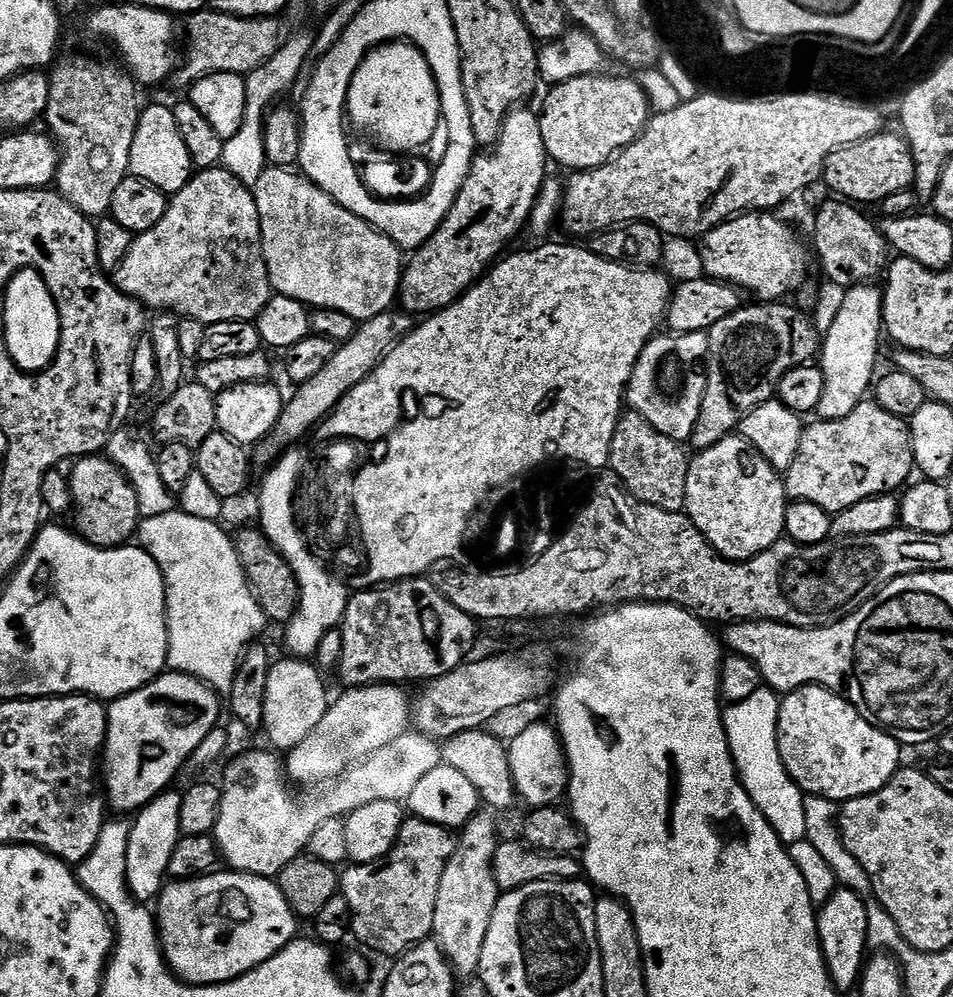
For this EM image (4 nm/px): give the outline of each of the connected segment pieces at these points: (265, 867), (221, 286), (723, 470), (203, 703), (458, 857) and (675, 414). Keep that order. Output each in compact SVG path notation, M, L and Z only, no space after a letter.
M412 730L399 736L394 742L382 746L382 750L374 750L365 760L355 764L353 768L343 772L336 780L327 785L328 796L312 796L309 800L295 800L293 789L286 779L286 768L279 755L268 752L244 752L232 761L227 761L228 769L224 772L224 784L220 788L220 809L218 822L214 829L216 847L229 869L238 872L249 872L255 876L269 878L279 877L280 871L292 860L298 859L307 849L310 834L326 822L326 818L346 818L354 810L362 810L362 806L370 806L370 802L404 802L410 794L414 794L414 786L430 774L430 770L440 767L442 748L437 741L428 736L421 736Z
M223 166L197 171L188 184L169 199L162 222L133 239L130 254L126 254L116 268L114 283L121 292L140 301L145 309L163 310L180 318L189 316L205 326L214 322L255 321L274 295L264 257L255 191Z
M739 434L727 436L722 442L718 442L701 452L696 452L688 461L686 498L684 499L686 515L692 519L696 529L707 538L709 544L716 549L717 553L727 558L727 560L749 560L751 556L756 556L758 553L764 552L770 546L778 543L784 536L784 519L786 518L786 510L788 509L789 503L788 493L784 491L784 480L782 479L781 473L776 472L774 466L770 466L770 462L766 462L766 458L762 458L762 454L758 454L756 447Z
M168 670L145 688L116 697L107 709L108 733L102 753L106 800L120 811L117 813L135 814L171 785L168 783L179 774L180 767L187 765L194 750L202 746L202 738L218 727L222 700L202 680Z
M483 814L473 816L459 833L456 849L450 862L446 862L446 870L438 886L432 936L452 965L453 973L460 978L475 977L479 973L482 942L486 942L486 930L490 930L494 906L502 895L492 873L497 843L495 822Z
M708 333L660 334L648 341L628 380L626 404L631 411L642 414L654 430L677 442L691 441L698 410L706 390Z

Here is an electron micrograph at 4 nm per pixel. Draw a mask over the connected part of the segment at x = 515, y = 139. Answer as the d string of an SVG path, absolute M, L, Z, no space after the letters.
M528 106L513 108L489 152L492 152L489 156L480 154L473 159L472 169L468 172L466 182L462 182L462 190L458 190L458 198L454 198L454 206L450 206L448 217L421 248L411 253L412 261L409 264L407 261L400 277L398 304L403 311L409 314L431 314L441 308L448 308L501 259L505 251L503 248L529 223L536 198L550 169L548 151L542 142L539 115L535 111L531 112Z

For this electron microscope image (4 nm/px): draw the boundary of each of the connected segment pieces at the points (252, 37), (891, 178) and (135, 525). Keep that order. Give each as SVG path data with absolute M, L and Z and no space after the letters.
M215 10L191 13L188 20L188 53L173 71L170 84L176 88L191 89L195 81L210 74L238 74L244 76L261 68L280 49L279 19L271 16L231 16Z
M888 130L881 131L879 136L871 136L862 142L834 150L834 154L826 158L822 177L822 184L832 191L829 193L857 206L879 205L890 198L890 194L909 191L915 182L916 167L912 149L903 135L891 136Z
M93 454L79 457L72 476L68 478L68 485L72 487L74 516L77 516L75 531L88 543L96 548L119 548L127 545L131 541L128 540L131 536L133 539L137 535L142 519L138 506L138 494L126 478L126 474L122 474L122 470L118 470L118 466L114 466L114 462L110 462L107 455Z

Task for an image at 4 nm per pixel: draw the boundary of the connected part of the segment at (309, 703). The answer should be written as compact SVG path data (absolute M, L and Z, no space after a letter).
M286 656L286 659L277 659L270 670L269 681L266 684L266 705L263 715L263 733L278 748L277 751L289 752L294 746L302 742L311 730L314 730L322 720L323 714L328 709L330 695L322 680L323 673L317 665L304 658Z

